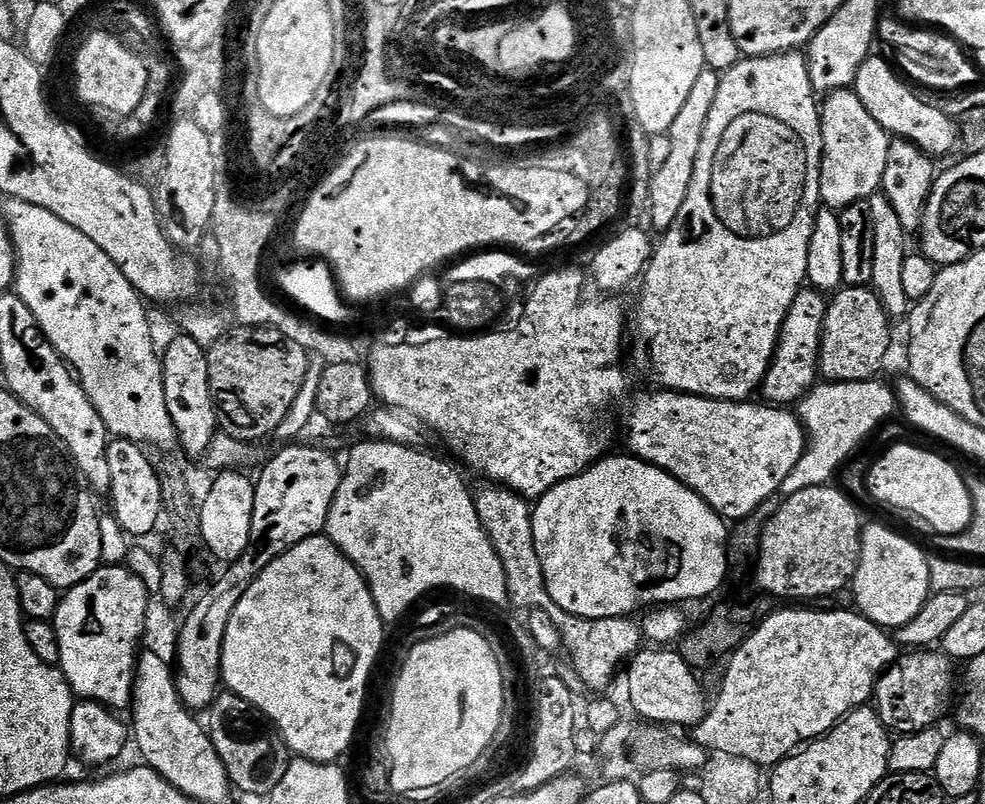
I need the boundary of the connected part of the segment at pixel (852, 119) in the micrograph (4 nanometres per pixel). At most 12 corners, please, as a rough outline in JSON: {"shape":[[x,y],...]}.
{"shape":[[854,90],[820,108],[821,205],[881,191],[890,137]]}

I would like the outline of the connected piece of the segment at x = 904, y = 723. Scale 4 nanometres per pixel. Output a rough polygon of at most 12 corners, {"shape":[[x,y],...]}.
{"shape":[[936,650],[880,674],[876,713],[899,735],[933,727],[954,688]]}

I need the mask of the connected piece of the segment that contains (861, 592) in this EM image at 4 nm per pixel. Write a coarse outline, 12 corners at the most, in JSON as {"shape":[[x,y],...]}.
{"shape":[[863,525],[855,607],[901,628],[930,595],[928,556]]}

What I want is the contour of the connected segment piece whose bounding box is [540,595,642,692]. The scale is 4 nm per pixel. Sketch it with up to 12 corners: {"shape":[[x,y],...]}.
{"shape":[[542,597],[587,691],[639,651],[631,617],[584,619]]}

